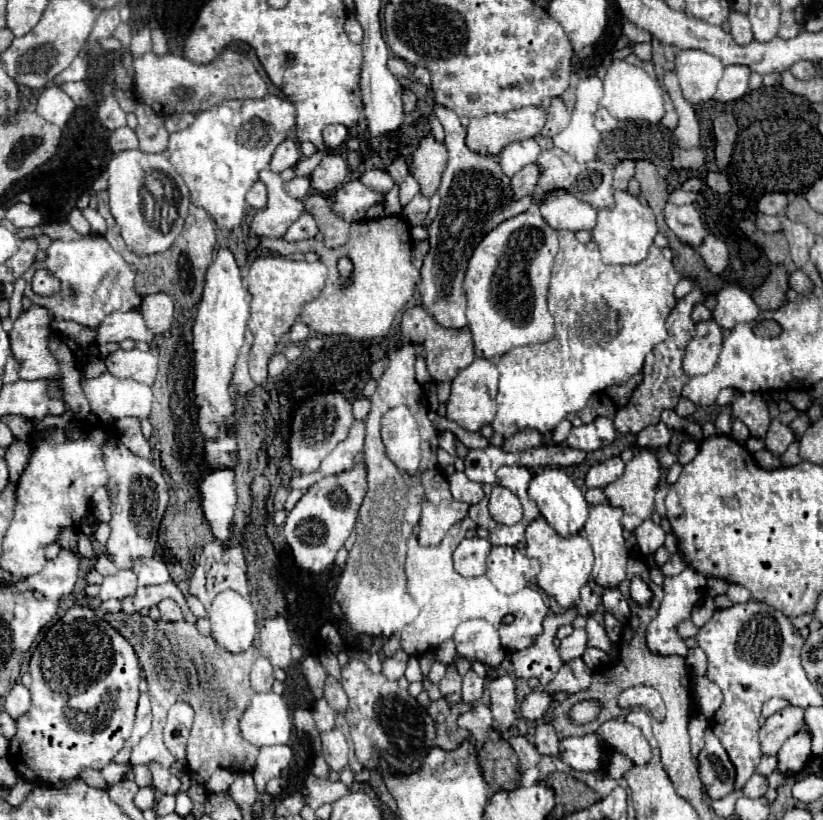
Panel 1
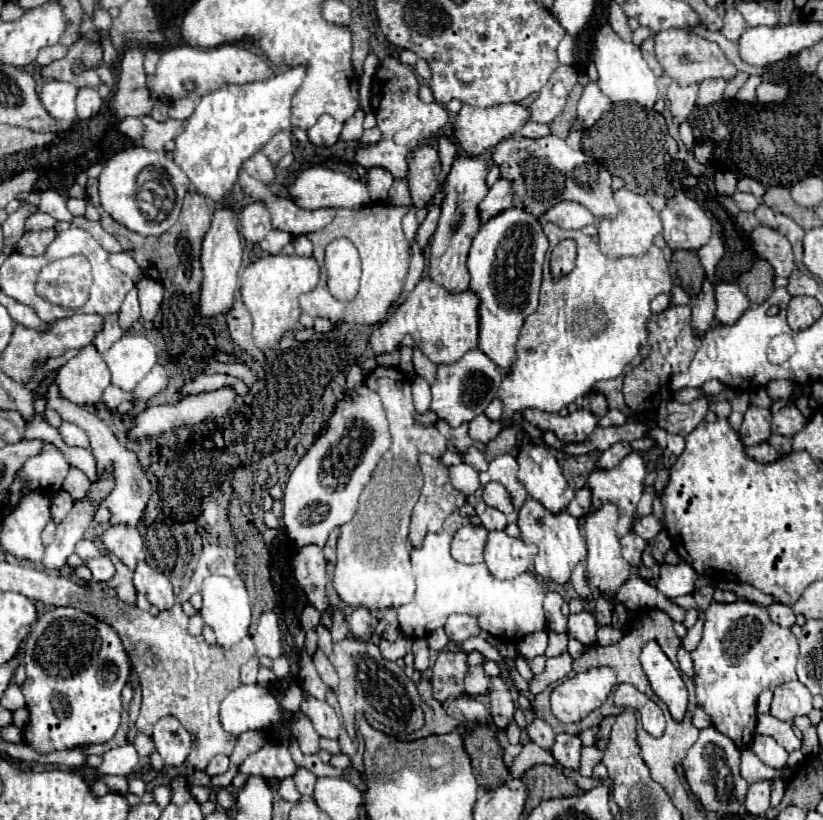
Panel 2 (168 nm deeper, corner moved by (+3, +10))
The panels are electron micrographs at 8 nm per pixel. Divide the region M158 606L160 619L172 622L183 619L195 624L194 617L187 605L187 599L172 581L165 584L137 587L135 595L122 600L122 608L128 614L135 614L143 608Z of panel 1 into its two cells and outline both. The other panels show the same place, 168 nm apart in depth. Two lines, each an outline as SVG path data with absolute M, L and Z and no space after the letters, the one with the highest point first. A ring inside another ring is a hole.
M168 581L165 584L137 587L135 595L128 596L127 599L122 600L122 608L128 614L135 614L135 612L139 612L143 608L157 606L160 600L167 598L174 599L176 604L178 604L183 620L191 624L196 623L197 618L194 617L188 607L186 597L172 581Z
M167 598L160 600L157 604L158 610L160 612L160 619L166 622L172 622L176 620L183 619L181 609L174 599Z

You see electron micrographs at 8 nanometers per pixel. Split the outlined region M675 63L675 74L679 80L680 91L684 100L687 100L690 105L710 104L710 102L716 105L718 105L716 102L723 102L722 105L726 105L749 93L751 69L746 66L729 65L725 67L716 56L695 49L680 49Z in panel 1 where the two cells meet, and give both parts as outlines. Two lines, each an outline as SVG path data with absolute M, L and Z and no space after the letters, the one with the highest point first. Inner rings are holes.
M680 49L675 63L684 100L690 105L710 104L725 69L722 61L703 50Z
M729 65L725 67L723 76L720 77L719 84L712 102L723 102L722 105L739 100L741 96L749 93L749 78L751 69L743 65Z

